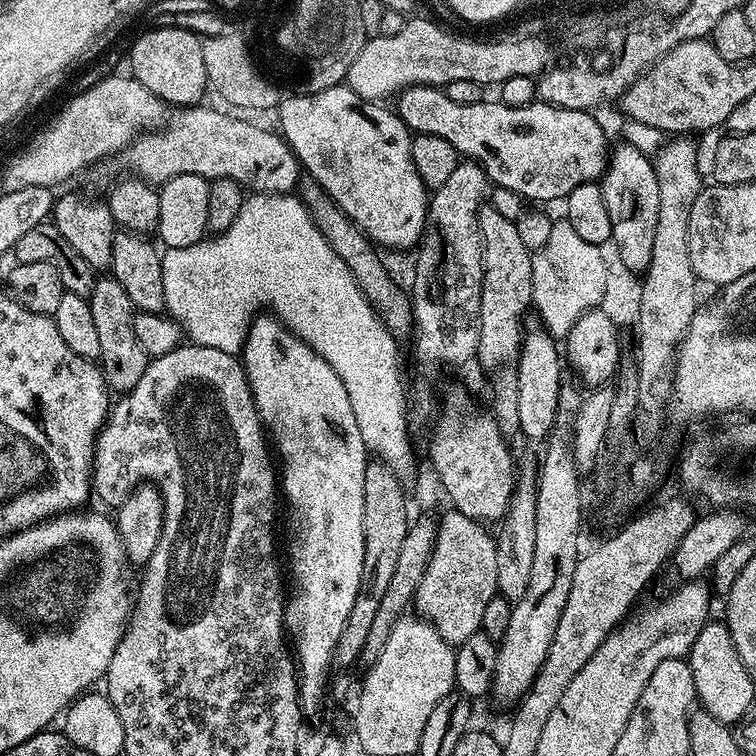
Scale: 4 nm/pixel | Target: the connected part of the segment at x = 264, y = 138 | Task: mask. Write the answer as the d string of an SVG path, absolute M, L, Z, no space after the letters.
M184 106L164 127L151 134L141 134L128 145L126 156L132 159L141 180L159 186L178 174L198 174L211 182L230 178L253 193L283 194L297 187L302 180L300 159L285 142L279 131L263 128L243 120L243 115L231 116L231 111L219 112L205 106Z

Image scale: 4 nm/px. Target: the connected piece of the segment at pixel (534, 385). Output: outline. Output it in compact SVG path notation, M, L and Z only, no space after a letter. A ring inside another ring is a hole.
M529 314L524 317L524 335L520 341L520 355L516 357L514 365L514 379L518 390L518 422L520 423L520 436L528 440L547 441L552 435L552 428L556 424L558 414L558 394L560 393L560 364L562 368L562 352L558 347L557 337L552 336L536 314Z

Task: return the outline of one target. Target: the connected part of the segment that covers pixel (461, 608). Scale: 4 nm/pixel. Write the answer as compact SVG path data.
M448 510L444 517L439 517L436 525L436 541L432 557L428 563L426 574L422 574L422 582L418 582L418 590L414 597L414 608L423 619L433 624L448 644L458 646L470 638L470 634L481 631L482 614L490 603L490 598L498 595L498 554L493 533L483 523L474 521L464 514Z

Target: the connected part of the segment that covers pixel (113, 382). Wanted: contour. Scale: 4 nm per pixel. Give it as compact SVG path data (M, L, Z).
M110 274L97 279L92 293L86 297L90 306L90 314L94 314L94 326L98 333L100 350L99 365L102 367L104 379L111 391L126 394L134 386L138 386L142 374L146 374L146 366L150 357L142 350L137 335L134 334L134 318L137 310L130 302L130 294L126 294L122 282L118 282Z

